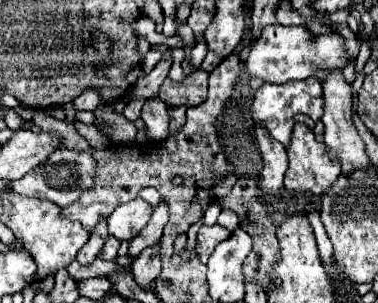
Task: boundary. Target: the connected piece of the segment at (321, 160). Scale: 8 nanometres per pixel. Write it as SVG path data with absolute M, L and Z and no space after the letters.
M295 123L293 137L287 147L287 155L289 155L289 169L285 173L285 187L287 189L323 195L341 173L339 163L331 163L331 155L327 155L327 147L323 147L323 143L317 141L313 129L307 127L305 123Z

